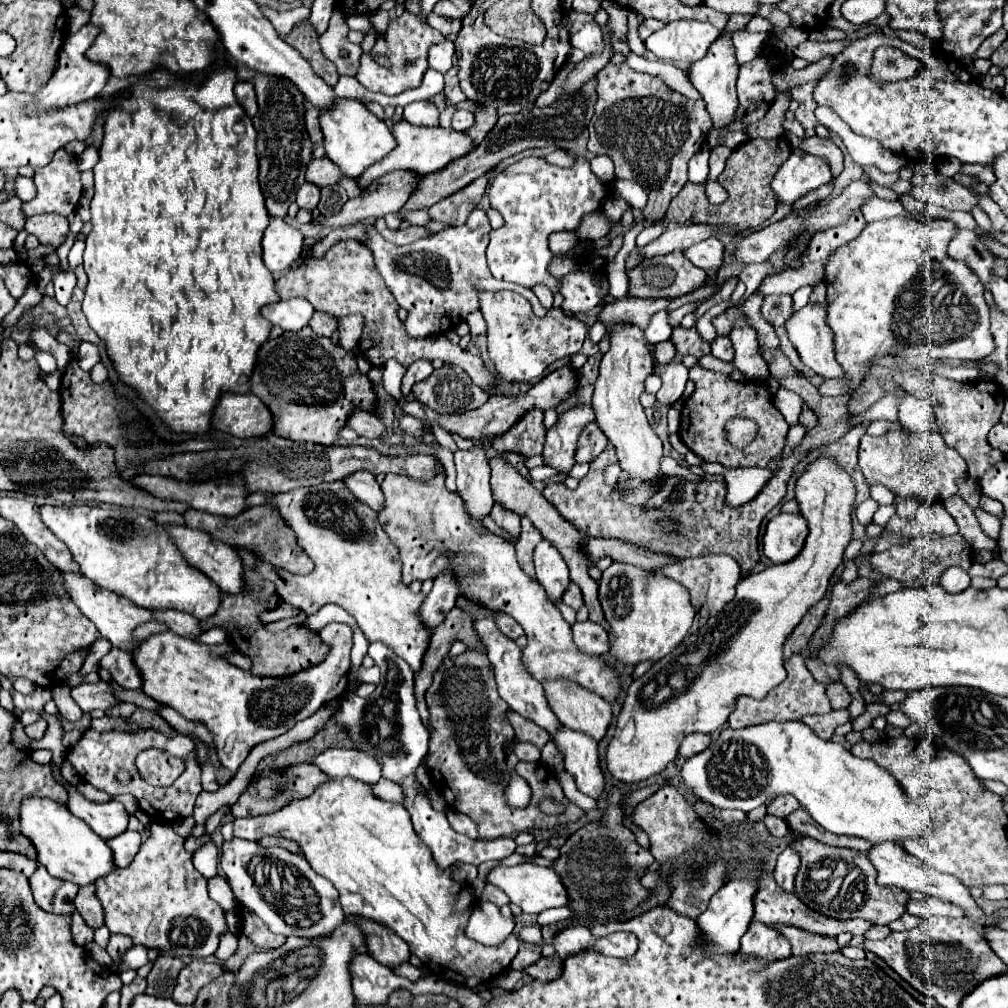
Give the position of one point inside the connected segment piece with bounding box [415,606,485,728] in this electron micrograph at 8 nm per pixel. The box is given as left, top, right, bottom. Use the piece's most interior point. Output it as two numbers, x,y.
458,625

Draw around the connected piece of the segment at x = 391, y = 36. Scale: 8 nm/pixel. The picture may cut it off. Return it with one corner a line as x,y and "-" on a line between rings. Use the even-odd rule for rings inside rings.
403,12
399,18
389,20
387,30
377,38
373,52
363,54
361,56
361,64
357,70
357,80
369,90
369,92
381,92
387,96
397,96
405,90
417,88
423,80
425,70
429,68
427,64
427,50
431,44
439,44
441,40
445,40
445,36
437,30
433,30
425,20
419,20
417,16
-
373,54
385,54
391,60
391,68
383,68
373,60

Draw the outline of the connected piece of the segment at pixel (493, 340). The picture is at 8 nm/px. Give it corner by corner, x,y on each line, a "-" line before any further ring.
479,292
479,296
479,310
487,322
489,356
503,380
529,382
533,376
541,376
557,358
561,360
581,350
587,328
581,320
563,314
561,308
551,308
543,318
539,318
533,314
531,304
515,292

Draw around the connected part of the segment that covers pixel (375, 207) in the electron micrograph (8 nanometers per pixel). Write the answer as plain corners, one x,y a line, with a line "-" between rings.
393,170
393,172
387,172
381,178
377,178
371,184
371,188
367,188
361,196
351,198
343,206
343,210
339,214
333,214
329,218
327,216
319,216
315,220
315,224
337,228
337,226
351,226
351,224
363,222
367,218
383,218
383,216
387,216
391,212
399,212
403,208
403,204
409,200
411,192
413,192
413,180
419,180
419,174
417,172
411,172
411,170

